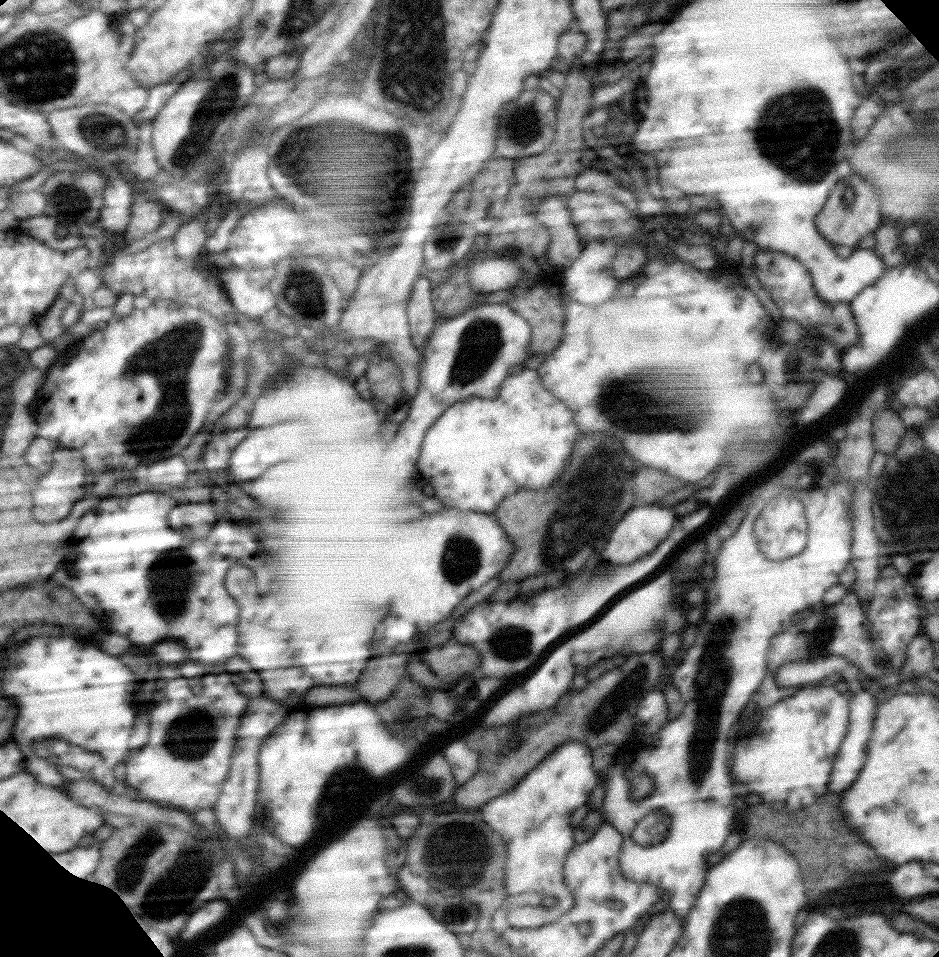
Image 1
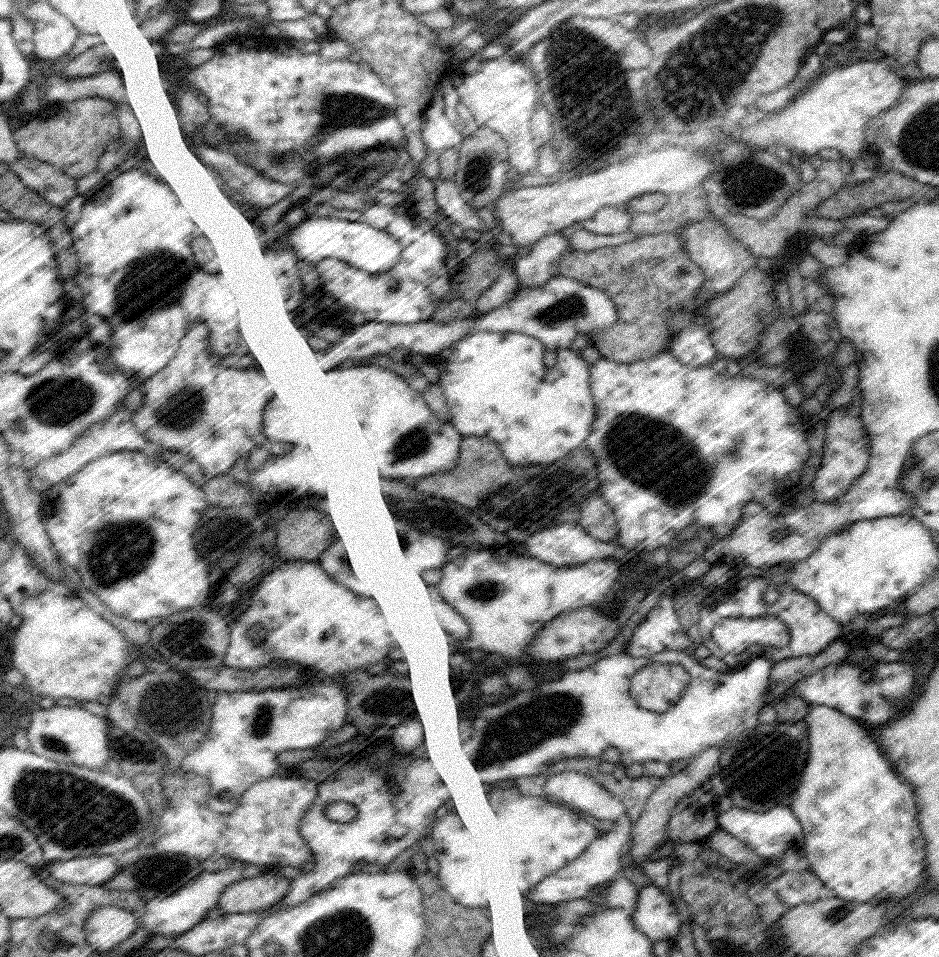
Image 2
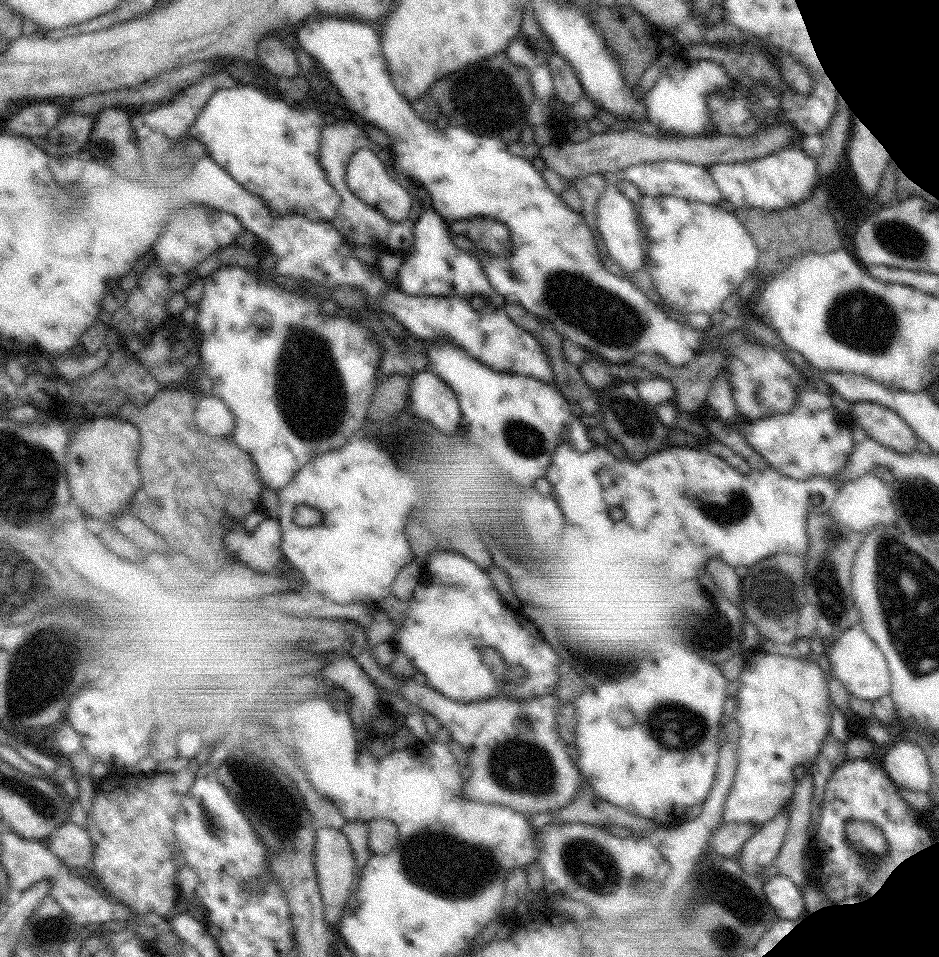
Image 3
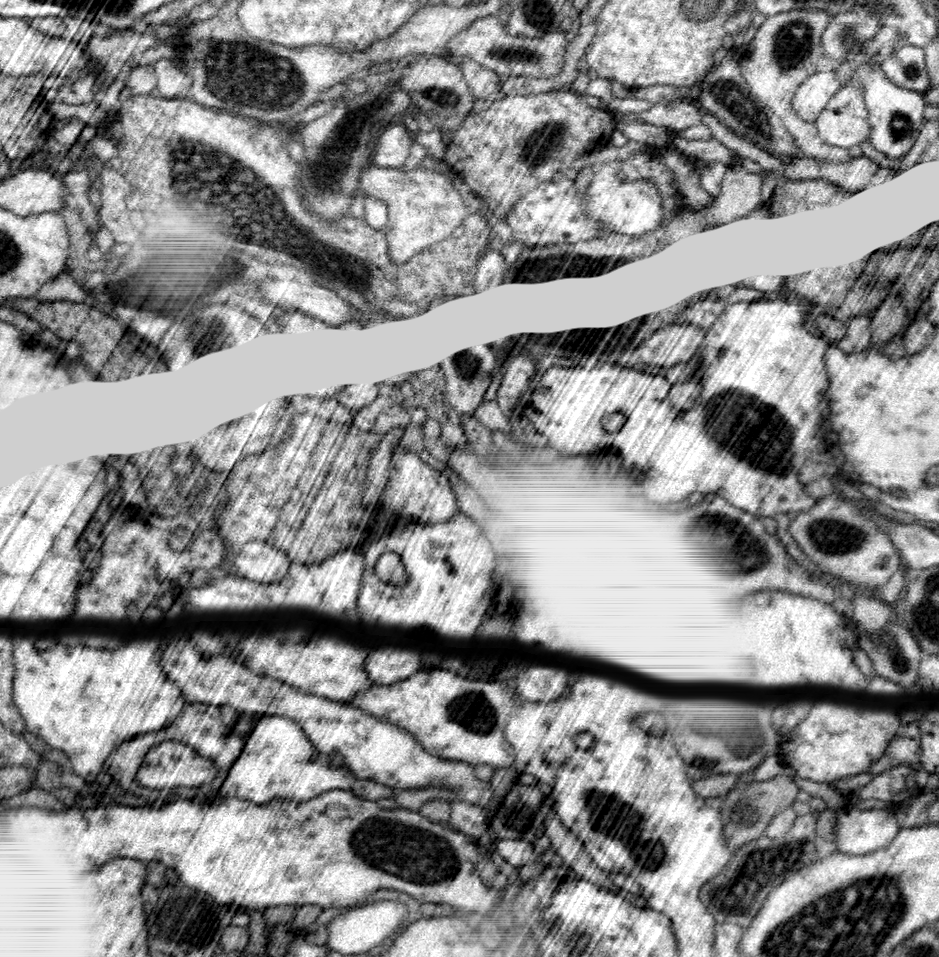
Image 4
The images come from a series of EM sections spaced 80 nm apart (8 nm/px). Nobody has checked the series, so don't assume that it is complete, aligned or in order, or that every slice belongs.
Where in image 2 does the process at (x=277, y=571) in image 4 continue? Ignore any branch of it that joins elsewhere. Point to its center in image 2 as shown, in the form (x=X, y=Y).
(x=694, y=347)

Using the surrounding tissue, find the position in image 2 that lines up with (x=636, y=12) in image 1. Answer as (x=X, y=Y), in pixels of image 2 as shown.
(x=912, y=182)

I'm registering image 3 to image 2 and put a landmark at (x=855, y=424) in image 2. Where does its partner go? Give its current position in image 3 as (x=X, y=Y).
(x=169, y=245)

